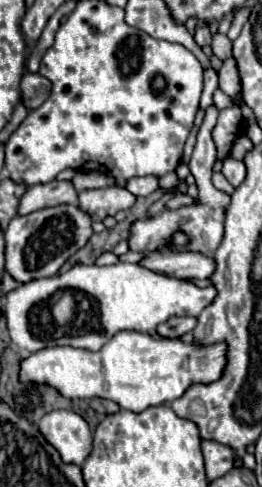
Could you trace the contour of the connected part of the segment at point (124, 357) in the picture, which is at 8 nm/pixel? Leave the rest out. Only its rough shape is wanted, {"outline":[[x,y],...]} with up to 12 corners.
{"outline":[[116,333],[44,347],[18,379],[144,411],[224,369],[224,343]]}

